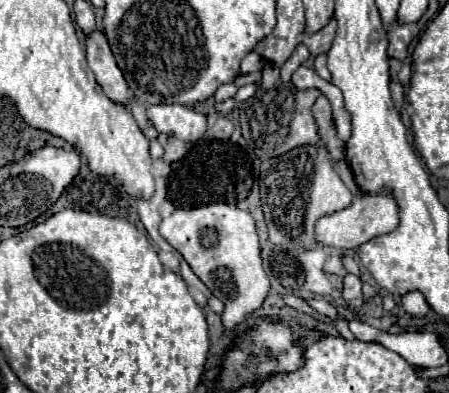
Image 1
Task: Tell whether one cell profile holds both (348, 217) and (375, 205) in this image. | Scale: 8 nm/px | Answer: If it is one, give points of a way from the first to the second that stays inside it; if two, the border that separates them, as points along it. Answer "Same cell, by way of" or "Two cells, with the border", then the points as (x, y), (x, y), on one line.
Same cell, by way of (350, 220)

